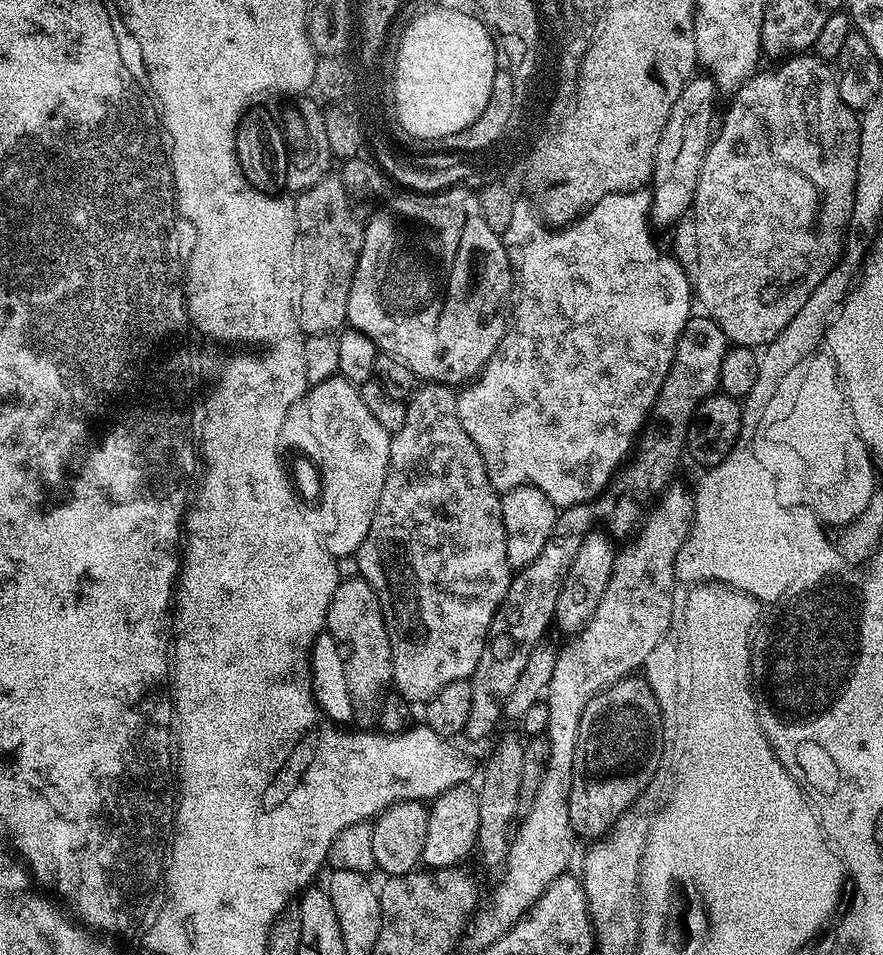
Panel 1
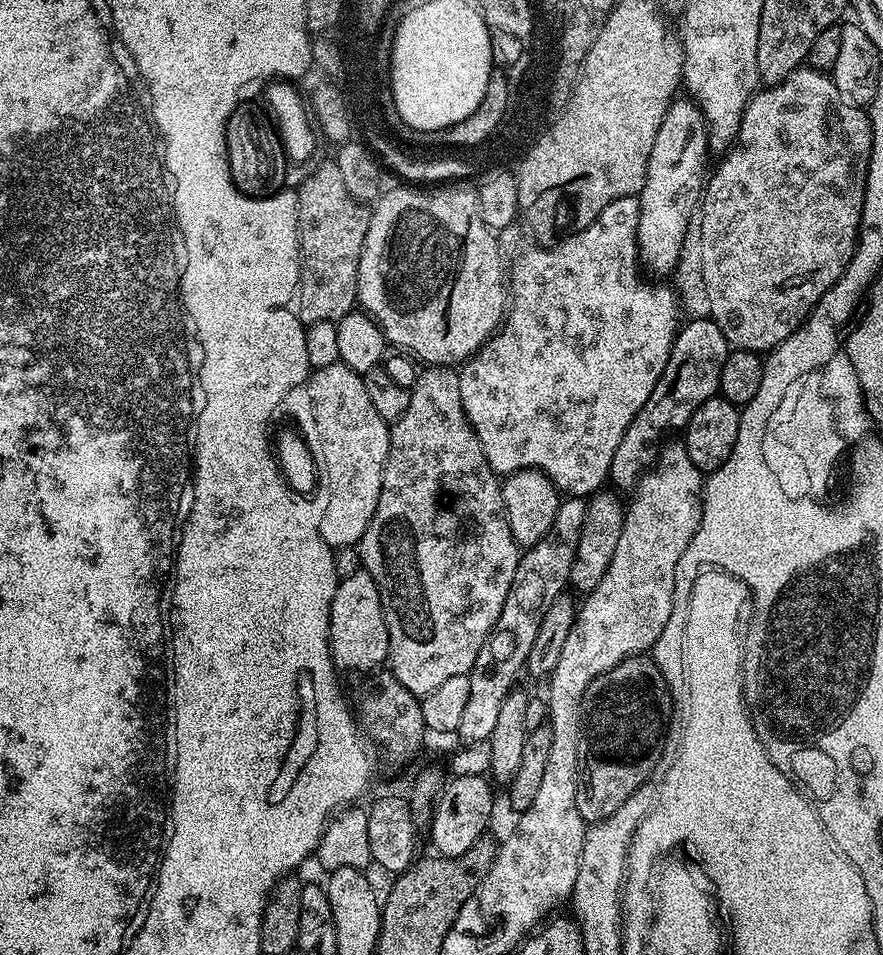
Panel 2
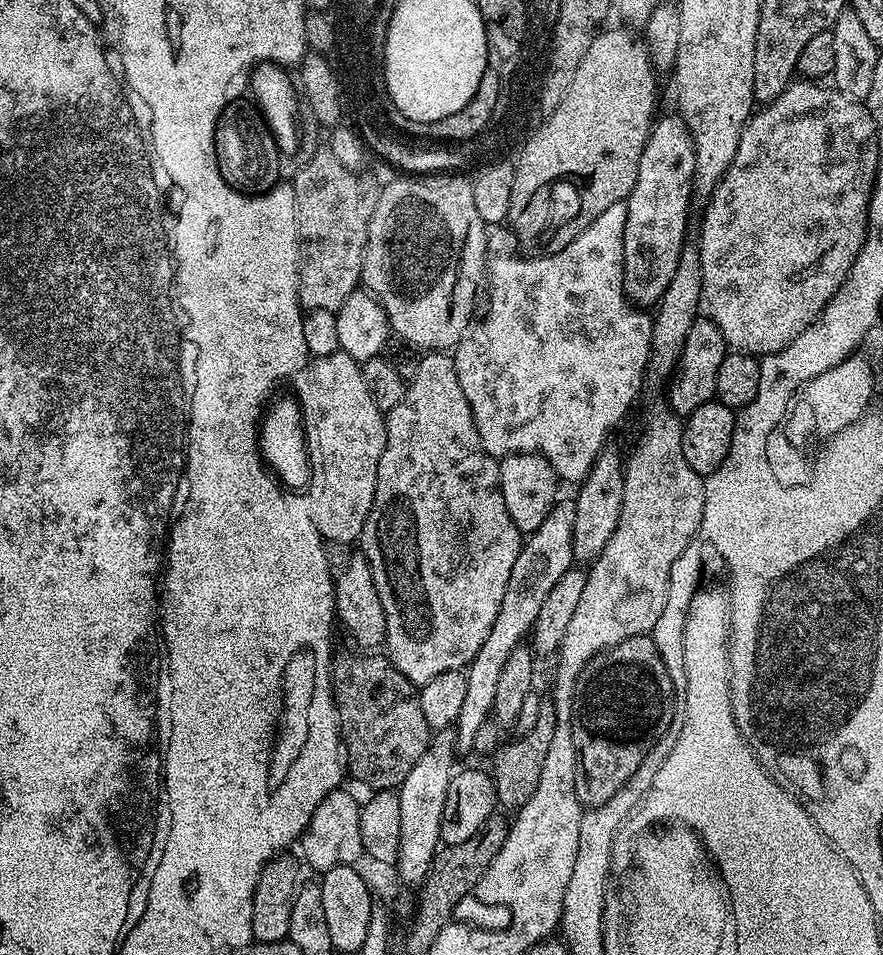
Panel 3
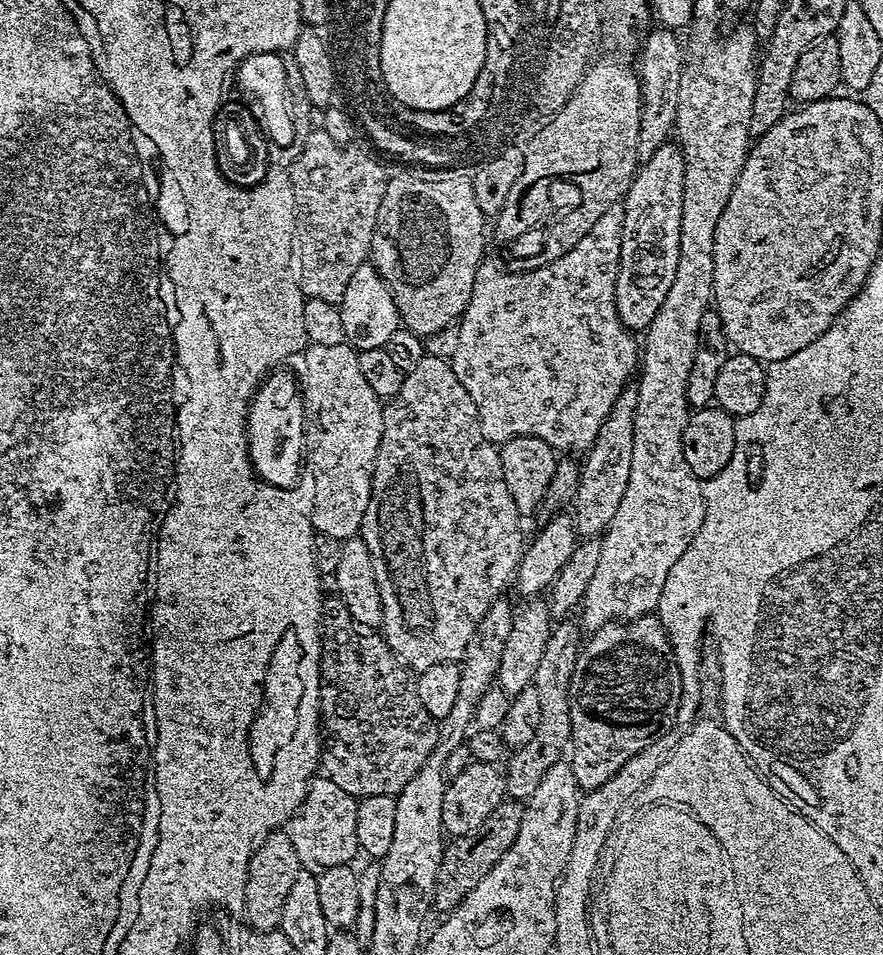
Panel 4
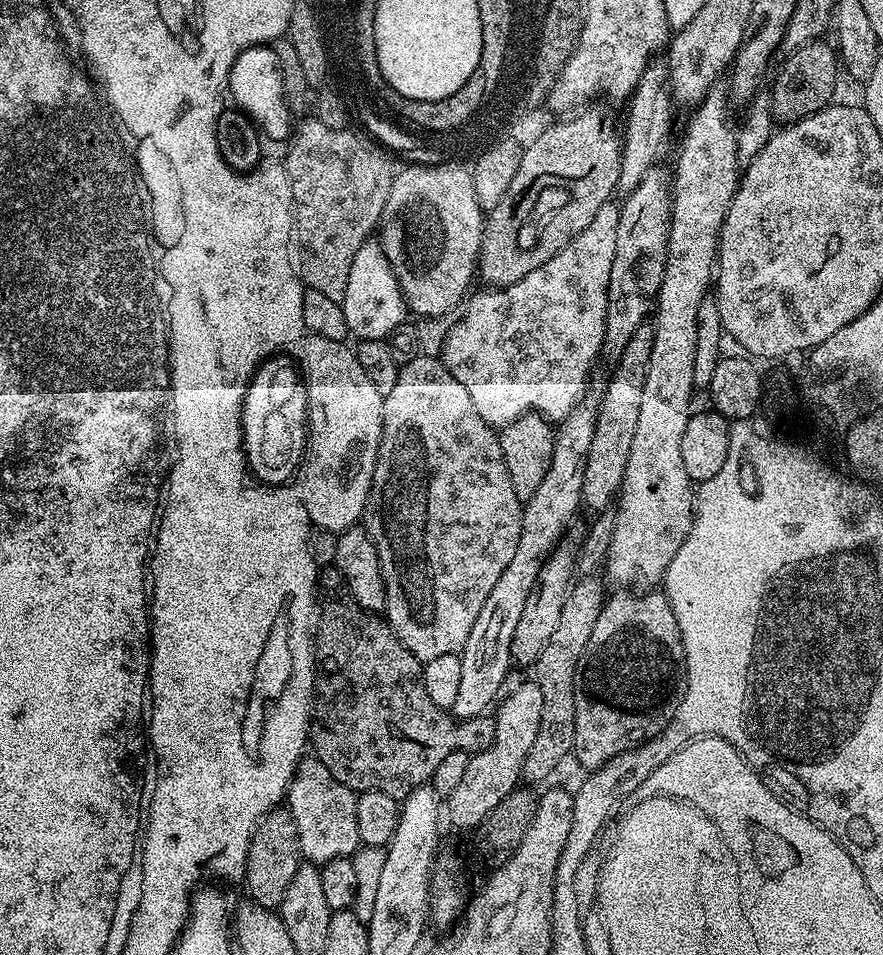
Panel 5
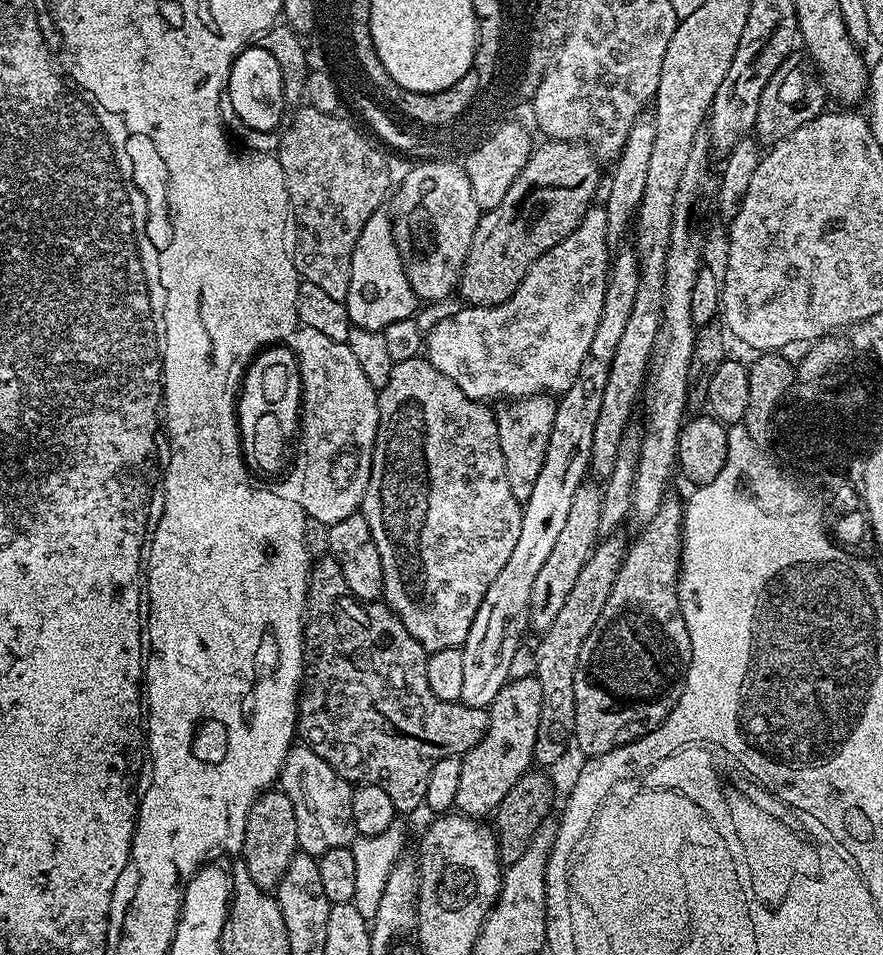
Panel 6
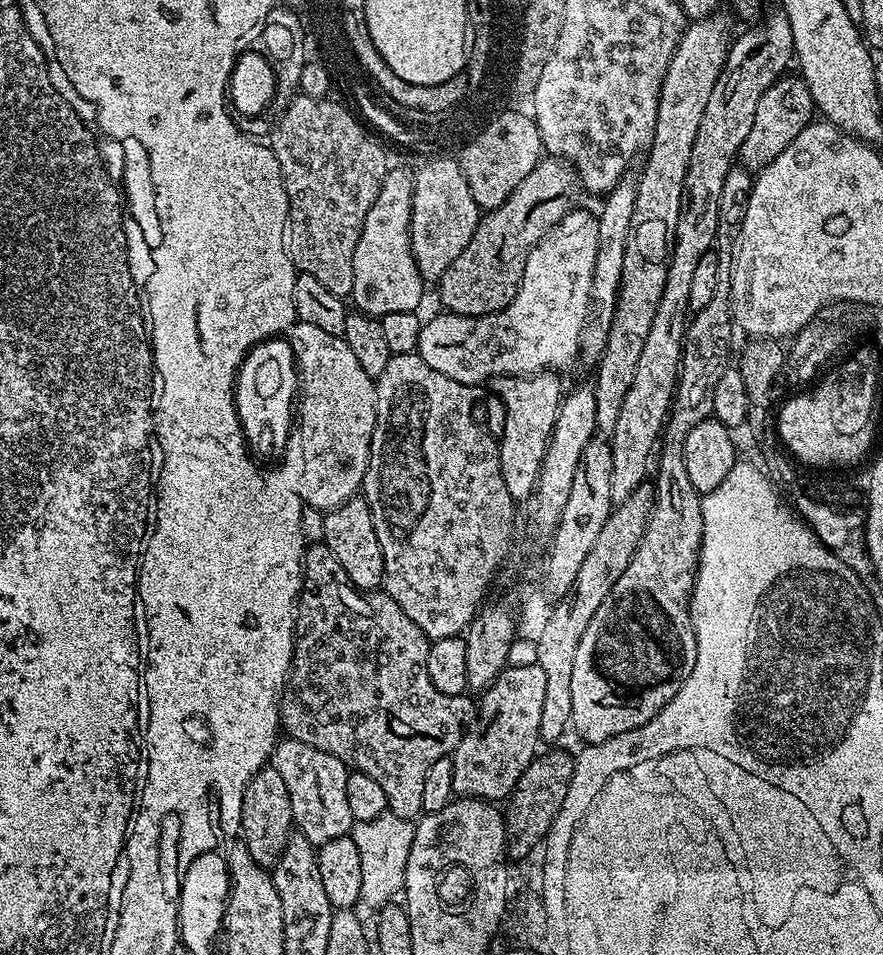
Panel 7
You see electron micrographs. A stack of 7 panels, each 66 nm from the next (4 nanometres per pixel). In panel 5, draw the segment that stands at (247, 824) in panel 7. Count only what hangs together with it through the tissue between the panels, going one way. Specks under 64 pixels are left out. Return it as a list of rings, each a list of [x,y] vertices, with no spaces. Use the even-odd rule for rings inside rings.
[[[284,806],[273,808],[257,823],[248,861],[244,864],[243,883],[248,884],[251,903],[260,904],[263,908],[279,909],[280,903],[284,901],[286,886],[290,886],[301,862],[298,826],[291,812]]]

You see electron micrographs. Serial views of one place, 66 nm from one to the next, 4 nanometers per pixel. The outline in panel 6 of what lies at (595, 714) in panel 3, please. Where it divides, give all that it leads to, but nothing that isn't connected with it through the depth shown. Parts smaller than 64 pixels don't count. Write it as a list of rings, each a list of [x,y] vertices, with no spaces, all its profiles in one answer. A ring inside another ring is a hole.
[[[666,498],[658,506],[658,510],[653,516],[647,517],[644,529],[640,532],[640,537],[636,541],[627,545],[624,553],[624,564],[616,574],[614,590],[610,590],[610,598],[606,598],[606,606],[602,606],[602,614],[598,614],[598,622],[594,622],[594,630],[586,634],[582,642],[581,654],[578,655],[578,662],[574,670],[574,733],[575,747],[580,747],[585,752],[585,757],[600,756],[607,751],[614,751],[616,747],[626,746],[627,743],[641,740],[646,734],[650,734],[674,710],[674,706],[682,698],[684,689],[684,679],[690,666],[692,651],[690,650],[690,634],[686,630],[686,622],[682,618],[680,609],[680,599],[676,584],[680,581],[680,553],[684,550],[684,509],[681,501]]]

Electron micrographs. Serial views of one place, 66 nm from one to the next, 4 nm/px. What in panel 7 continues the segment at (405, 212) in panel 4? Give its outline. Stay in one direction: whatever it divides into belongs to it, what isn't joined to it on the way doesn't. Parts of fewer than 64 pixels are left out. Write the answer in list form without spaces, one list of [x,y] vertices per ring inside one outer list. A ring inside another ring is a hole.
[[[432,158],[412,178],[412,213],[410,214],[410,246],[414,262],[425,281],[436,282],[466,250],[474,230],[480,224],[482,209],[474,202],[470,186],[458,162],[451,158]]]

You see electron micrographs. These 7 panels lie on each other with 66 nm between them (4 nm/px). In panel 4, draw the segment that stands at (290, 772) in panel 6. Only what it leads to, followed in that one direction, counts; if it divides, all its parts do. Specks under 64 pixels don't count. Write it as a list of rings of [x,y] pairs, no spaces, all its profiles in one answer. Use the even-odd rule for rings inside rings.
[[[331,778],[313,779],[304,799],[303,809],[290,821],[290,835],[294,850],[298,850],[303,871],[319,874],[330,866],[351,865],[358,856],[358,803],[357,797],[346,794]]]

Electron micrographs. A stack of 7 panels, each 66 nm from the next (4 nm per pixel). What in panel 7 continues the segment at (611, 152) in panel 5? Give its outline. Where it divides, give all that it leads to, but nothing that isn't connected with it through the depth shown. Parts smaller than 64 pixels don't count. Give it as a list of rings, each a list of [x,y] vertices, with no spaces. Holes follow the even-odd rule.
[[[541,158],[534,170],[502,202],[502,206],[485,211],[474,230],[466,250],[450,262],[446,274],[438,281],[443,307],[459,316],[485,316],[508,308],[518,294],[526,270],[526,258],[536,243],[573,207],[572,187],[577,187],[572,165],[559,158]]]

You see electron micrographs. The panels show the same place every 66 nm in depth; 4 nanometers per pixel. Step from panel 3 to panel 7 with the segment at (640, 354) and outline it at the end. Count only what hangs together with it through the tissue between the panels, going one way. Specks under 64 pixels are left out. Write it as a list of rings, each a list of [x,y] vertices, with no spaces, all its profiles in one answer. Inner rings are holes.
[[[579,206],[573,207],[562,218],[562,222],[555,224],[547,234],[542,237],[536,248],[530,250],[530,258],[526,258],[526,270],[522,282],[518,286],[518,294],[514,294],[514,298],[510,302],[508,308],[503,308],[501,312],[494,314],[486,314],[485,316],[459,316],[447,310],[441,311],[441,316],[436,316],[432,321],[421,323],[420,337],[418,338],[418,346],[416,352],[426,362],[426,366],[430,366],[430,370],[438,370],[438,374],[446,374],[446,378],[454,378],[454,382],[465,386],[473,386],[472,384],[480,384],[483,380],[489,382],[495,381],[501,376],[532,376],[536,372],[545,370],[561,370],[567,364],[577,363],[580,354],[580,339],[582,338],[582,330],[584,322],[588,319],[588,309],[592,307],[592,279],[594,278],[594,258],[598,258],[598,222],[596,221],[597,213],[595,211],[587,212]]]

